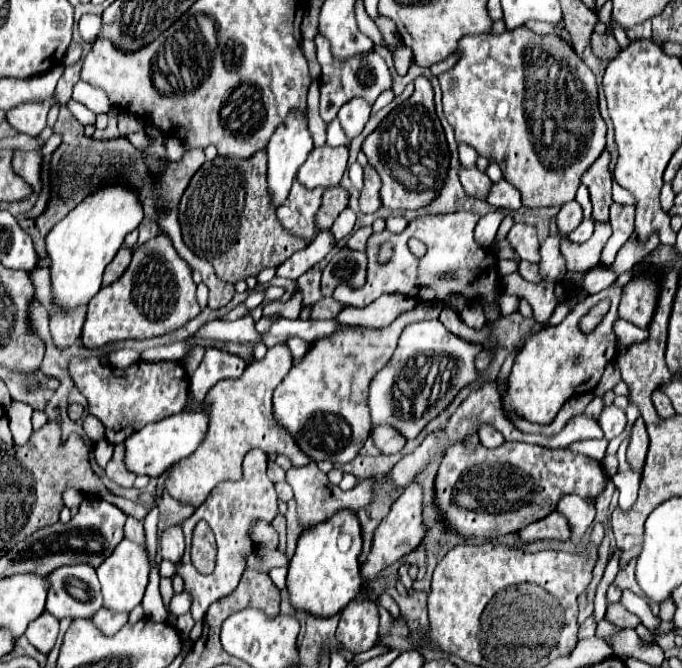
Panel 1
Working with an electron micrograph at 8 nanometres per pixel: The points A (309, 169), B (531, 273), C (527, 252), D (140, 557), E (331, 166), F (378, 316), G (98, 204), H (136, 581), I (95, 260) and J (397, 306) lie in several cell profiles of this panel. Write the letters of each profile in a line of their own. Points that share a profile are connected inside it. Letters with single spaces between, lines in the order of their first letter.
A E
B
C
D H
F J
G I

